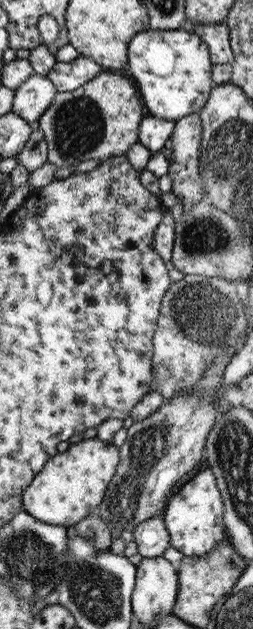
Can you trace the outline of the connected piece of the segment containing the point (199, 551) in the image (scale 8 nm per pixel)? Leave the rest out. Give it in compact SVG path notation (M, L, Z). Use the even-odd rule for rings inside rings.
M209 468L197 473L171 496L166 512L162 515L170 535L170 546L187 557L206 555L227 537L225 499L218 488L213 470Z

